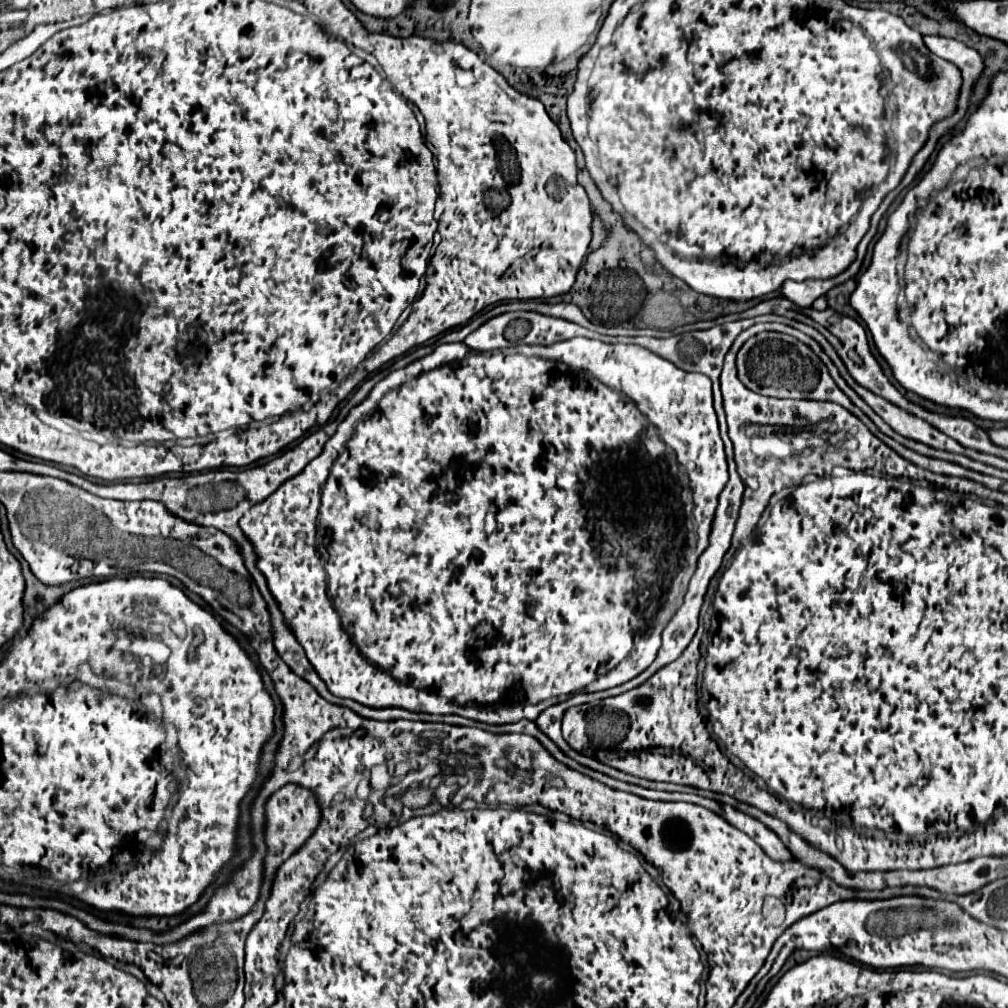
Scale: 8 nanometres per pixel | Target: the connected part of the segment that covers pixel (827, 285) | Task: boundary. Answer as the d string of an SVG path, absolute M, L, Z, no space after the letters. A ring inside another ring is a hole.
M855 263L841 275L837 275L835 279L829 279L829 281L787 281L781 289L781 295L791 299L793 303L801 305L801 307L811 307L813 301L821 295L825 295L829 289L849 281L851 277L855 277L855 273L859 271L859 267L855 267Z

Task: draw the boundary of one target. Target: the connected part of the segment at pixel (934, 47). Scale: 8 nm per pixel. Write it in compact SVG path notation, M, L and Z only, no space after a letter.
M925 35L923 41L935 55L939 55L941 59L953 61L961 69L961 73L965 77L963 85L967 85L969 89L975 87L977 79L981 77L981 73L985 69L983 57L975 49L969 49L961 41L953 41L953 39L937 35Z

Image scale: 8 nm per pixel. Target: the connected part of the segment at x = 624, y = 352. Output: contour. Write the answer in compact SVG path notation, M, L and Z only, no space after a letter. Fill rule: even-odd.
M575 337L575 339L569 339L569 341L561 341L557 345L541 346L541 345L525 345L519 344L513 347L507 347L507 349L491 350L477 352L469 349L469 353L463 353L463 359L459 361L451 361L447 365L441 367L441 345L431 353L431 355L425 355L423 359L417 359L413 361L411 365L407 365L405 369L397 369L393 373L389 373L381 383L377 383L373 387L373 391L369 393L367 398L363 403L359 404L359 407L354 407L349 413L349 417L339 425L337 433L325 443L323 447L323 453L319 457L315 457L299 475L291 477L289 481L285 481L277 493L269 495L265 501L261 501L259 505L253 505L239 521L243 533L249 537L249 541L253 543L255 547L255 553L259 555L259 563L257 567L263 571L263 575L267 577L267 585L273 593L273 597L277 599L281 611L285 613L285 619L289 623L289 627L293 627L295 631L295 637L297 641L303 645L305 653L307 653L307 659L311 661L311 665L315 667L315 671L321 675L321 679L327 683L329 691L333 691L333 695L337 697L347 697L347 699L355 699L367 707L401 707L401 709L407 709L407 711L417 711L417 713L439 713L439 715L449 715L449 713L455 713L455 715L461 715L461 717L467 717L467 719L475 719L475 721L483 721L483 723L491 723L491 725L503 725L503 723L515 723L519 719L531 719L535 721L537 715L547 709L549 705L553 705L555 701L563 701L567 699L569 695L573 693L579 693L579 691L603 691L603 689L611 689L615 685L621 685L633 677L637 677L641 671L645 671L655 655L657 655L657 649L661 645L661 631L665 629L665 625L669 623L669 619L675 615L675 611L679 609L681 601L683 601L683 595L687 593L687 583L691 579L691 575L695 573L695 565L697 565L697 559L699 555L705 551L707 547L707 535L709 535L709 529L711 529L711 521L713 521L713 513L715 513L715 507L717 507L717 497L721 493L721 489L725 487L727 483L727 461L725 461L725 451L723 451L723 441L719 437L719 425L717 425L717 415L715 415L715 409L713 409L713 393L711 393L711 379L705 377L705 375L699 375L699 373L687 373L679 367L675 367L673 363L669 363L667 359L661 359L659 355L643 349L643 347L637 347L637 345L609 345L609 343L601 343L601 341L593 341L593 339L585 339L585 337ZM649 421L659 429L661 433L661 439L675 451L667 449L665 445L661 445L657 441L657 437L649 439L647 437L647 431L649 431ZM657 441L659 445L659 455L651 453L655 447L653 443ZM639 487L651 487L651 499L639 499Z

